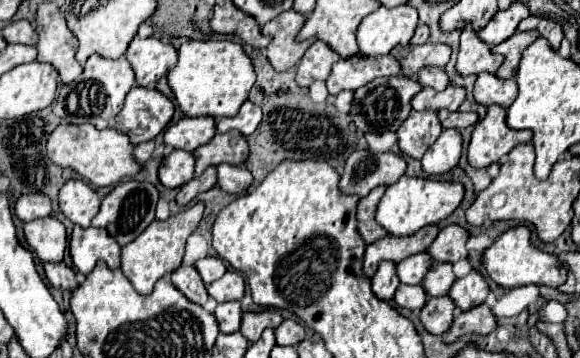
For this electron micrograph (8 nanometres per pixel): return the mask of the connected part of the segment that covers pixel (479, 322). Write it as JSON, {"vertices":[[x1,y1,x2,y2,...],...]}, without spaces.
{"vertices":[[478,304,466,312,460,312,460,316,454,318,450,330,444,334,446,342,454,342,464,334,490,334,496,330,496,316,492,314,488,304]]}

